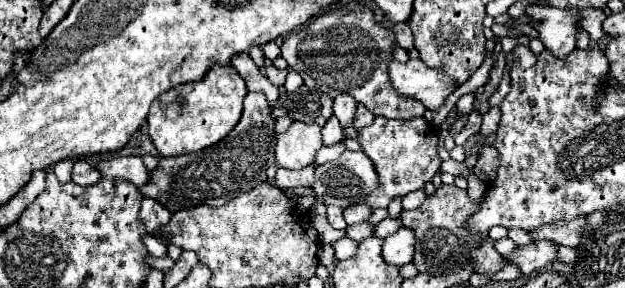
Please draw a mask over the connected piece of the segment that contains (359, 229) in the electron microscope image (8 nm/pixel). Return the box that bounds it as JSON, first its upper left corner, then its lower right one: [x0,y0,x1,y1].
[346,221,374,243]

